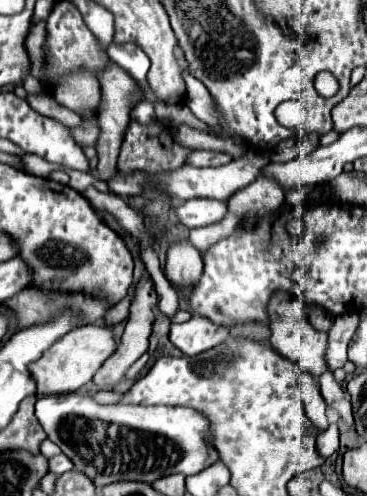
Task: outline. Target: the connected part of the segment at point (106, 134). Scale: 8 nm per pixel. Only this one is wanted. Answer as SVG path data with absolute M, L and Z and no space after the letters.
M110 64L102 74L100 74L100 84L102 84L102 108L100 108L100 138L98 138L98 166L90 172L98 180L112 180L118 170L116 170L116 160L118 160L118 150L120 150L120 136L122 136L122 128L126 128L126 122L128 122L128 114L130 114L130 108L136 106L136 102L142 98L142 92L140 88L136 86L136 82L122 70L122 68L116 68L118 64Z

